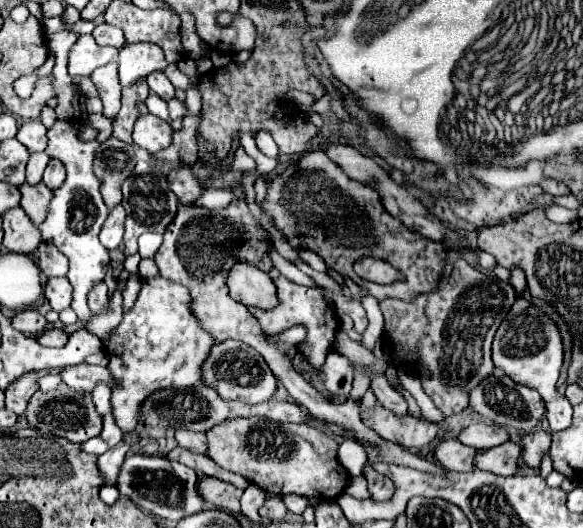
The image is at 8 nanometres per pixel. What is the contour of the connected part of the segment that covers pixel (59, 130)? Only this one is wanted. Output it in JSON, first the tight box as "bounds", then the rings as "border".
{"bounds":[39,120,109,326],"border":[[[55,120],[55,124],[49,128],[49,146],[47,154],[51,158],[57,158],[65,162],[67,168],[67,180],[59,190],[53,190],[53,202],[49,204],[49,214],[45,222],[39,226],[43,240],[55,244],[67,258],[69,258],[69,272],[67,278],[73,286],[73,302],[71,308],[83,320],[87,326],[91,320],[91,310],[87,306],[87,294],[91,288],[99,282],[103,282],[107,268],[109,268],[109,250],[99,242],[99,230],[109,214],[109,208],[105,206],[101,192],[99,192],[99,182],[93,176],[93,158],[95,150],[99,148],[97,140],[81,140],[79,138],[79,122],[77,120]]]}

